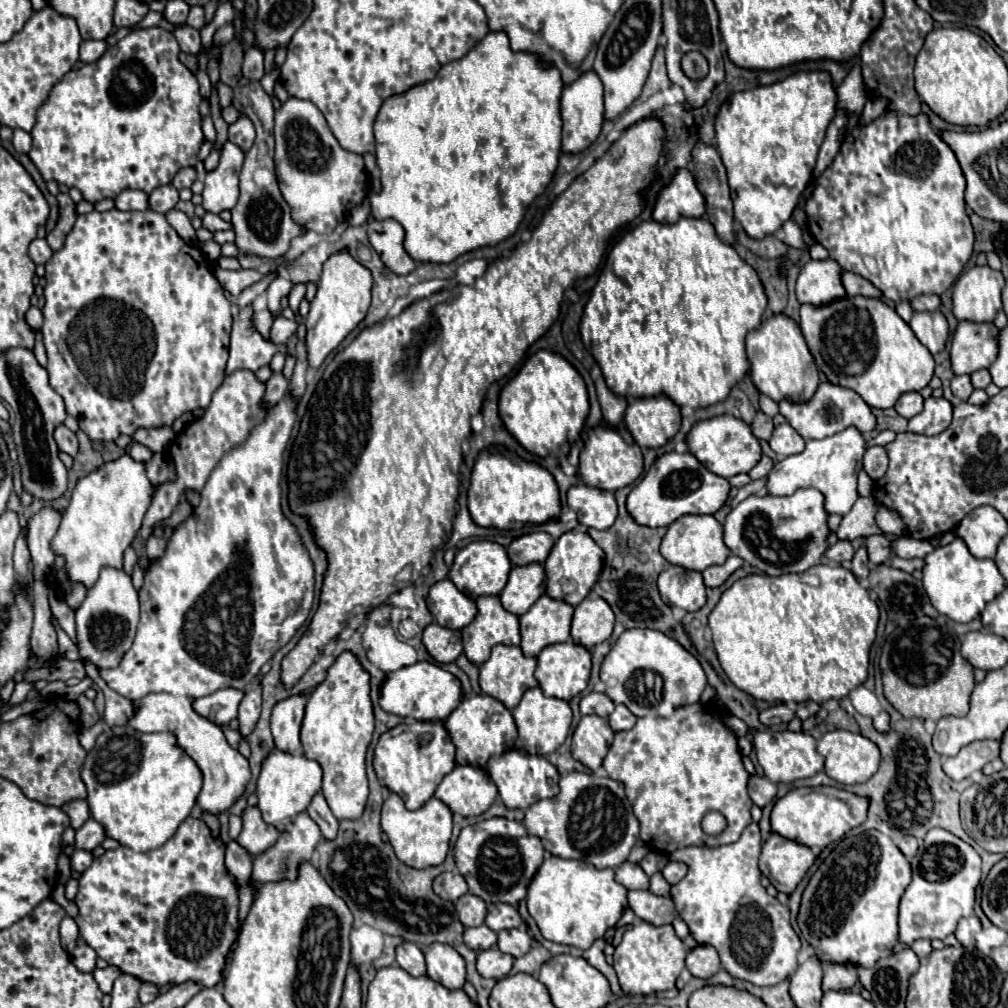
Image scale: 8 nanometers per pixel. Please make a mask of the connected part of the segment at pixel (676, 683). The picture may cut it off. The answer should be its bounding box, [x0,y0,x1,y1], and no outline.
[600,629,706,717]

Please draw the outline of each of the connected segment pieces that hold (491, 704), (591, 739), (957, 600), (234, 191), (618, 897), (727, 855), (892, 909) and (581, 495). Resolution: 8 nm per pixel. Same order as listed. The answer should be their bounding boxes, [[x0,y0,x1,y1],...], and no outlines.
[[444,695,516,767],[572,715,614,771],[924,539,1006,623],[202,141,244,213],[526,855,628,951],[670,823,800,985],[798,831,910,967],[568,483,618,529]]

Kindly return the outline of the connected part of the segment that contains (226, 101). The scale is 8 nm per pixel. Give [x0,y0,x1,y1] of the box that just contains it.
[216,81,233,108]

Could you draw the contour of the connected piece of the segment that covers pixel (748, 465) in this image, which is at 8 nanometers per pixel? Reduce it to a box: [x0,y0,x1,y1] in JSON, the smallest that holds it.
[686,415,762,479]

